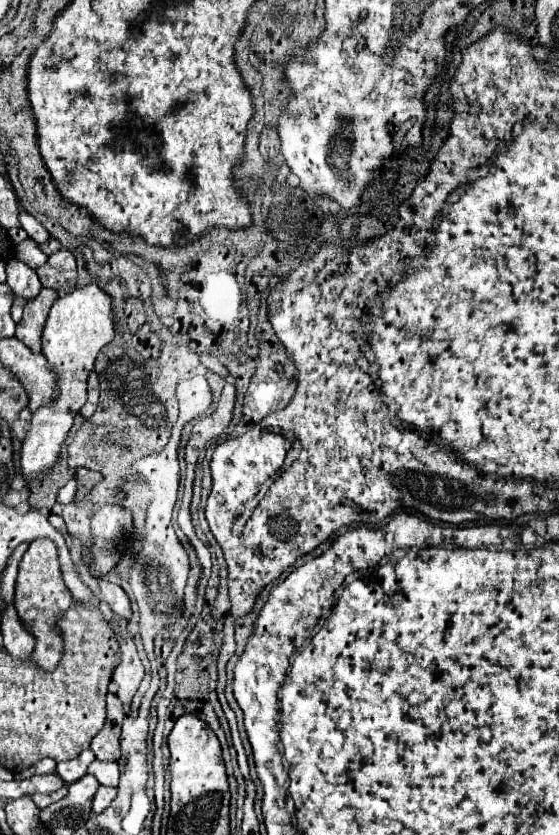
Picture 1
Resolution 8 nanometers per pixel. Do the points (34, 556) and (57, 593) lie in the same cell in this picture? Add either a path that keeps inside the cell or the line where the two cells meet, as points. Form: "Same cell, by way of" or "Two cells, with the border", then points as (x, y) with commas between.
Same cell, by way of (48, 574)

